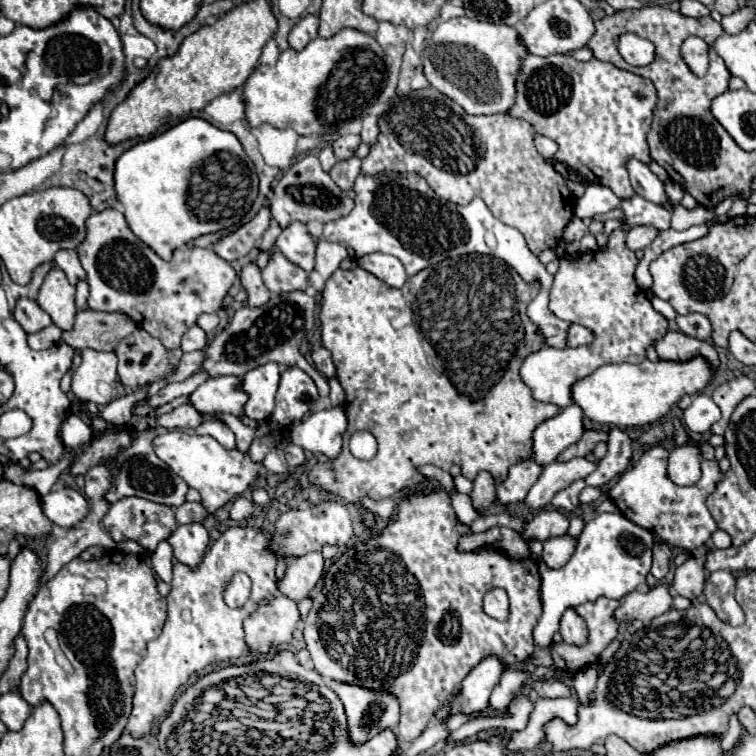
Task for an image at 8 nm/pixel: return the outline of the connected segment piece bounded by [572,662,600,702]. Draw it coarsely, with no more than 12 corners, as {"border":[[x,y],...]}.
{"border":[[588,664],[572,676],[580,702],[588,702],[600,664]]}

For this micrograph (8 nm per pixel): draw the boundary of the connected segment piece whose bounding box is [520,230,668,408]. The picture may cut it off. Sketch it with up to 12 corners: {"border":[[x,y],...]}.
{"border":[[604,250],[560,256],[550,310],[596,340],[542,348],[520,376],[566,408],[604,364],[642,362],[666,318],[634,280],[638,258]]}

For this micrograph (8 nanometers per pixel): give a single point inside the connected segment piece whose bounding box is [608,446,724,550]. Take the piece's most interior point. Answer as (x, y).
(644, 494)

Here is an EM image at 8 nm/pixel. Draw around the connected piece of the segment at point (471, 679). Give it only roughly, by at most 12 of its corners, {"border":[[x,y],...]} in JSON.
{"border":[[484,656],[460,682],[452,714],[486,710],[504,672]]}

